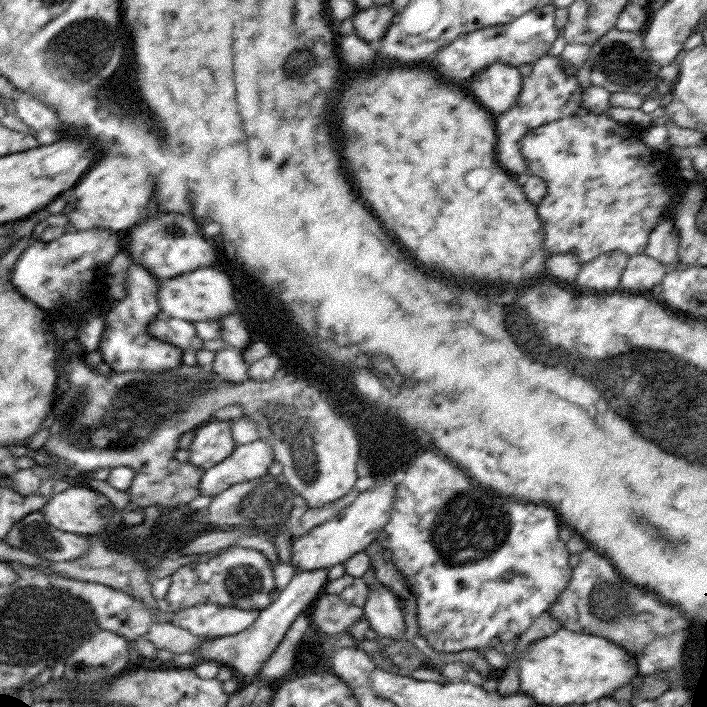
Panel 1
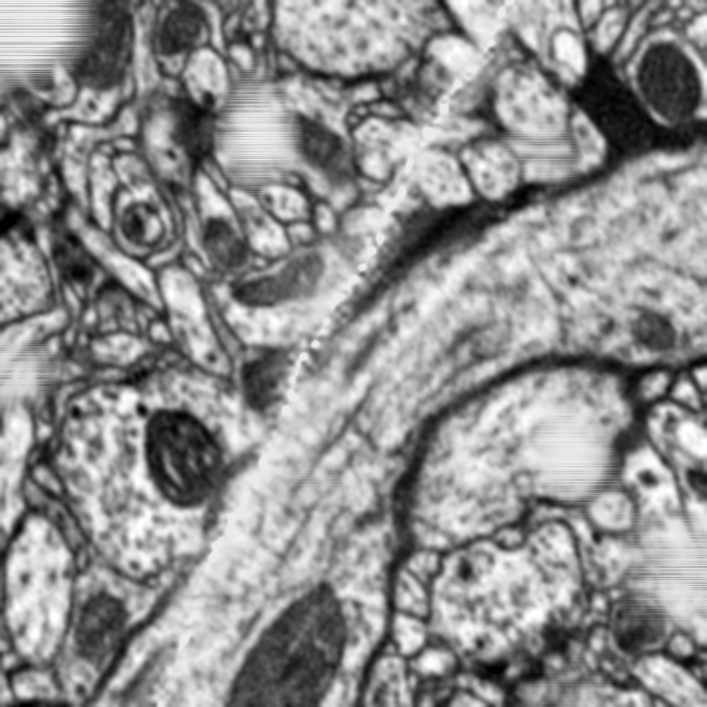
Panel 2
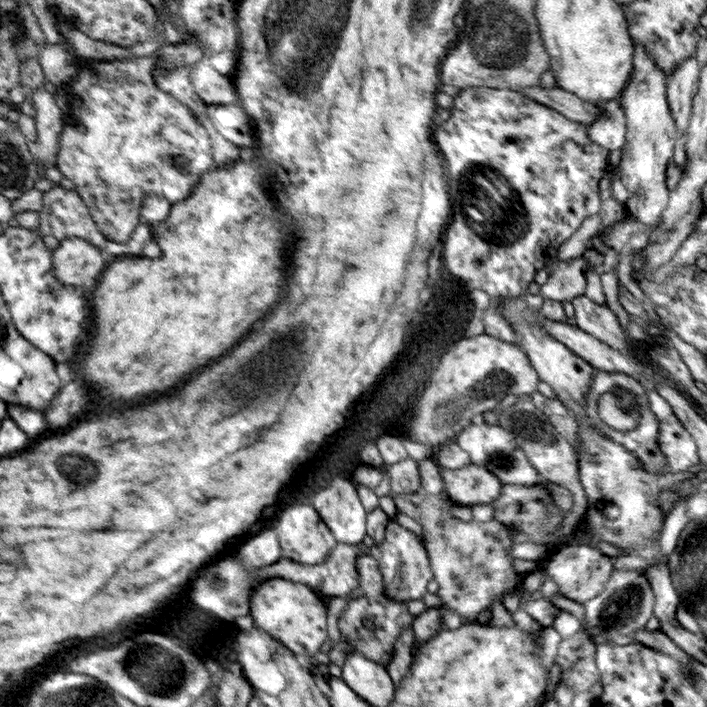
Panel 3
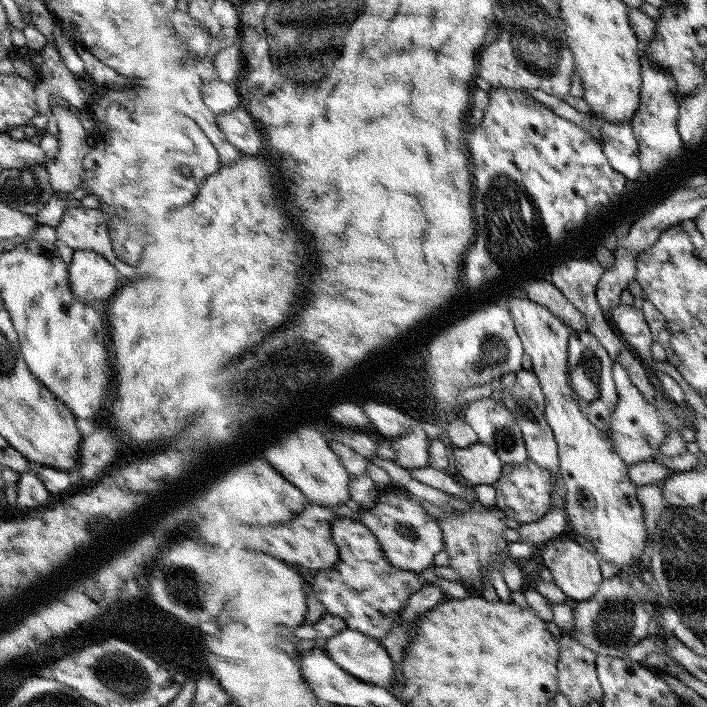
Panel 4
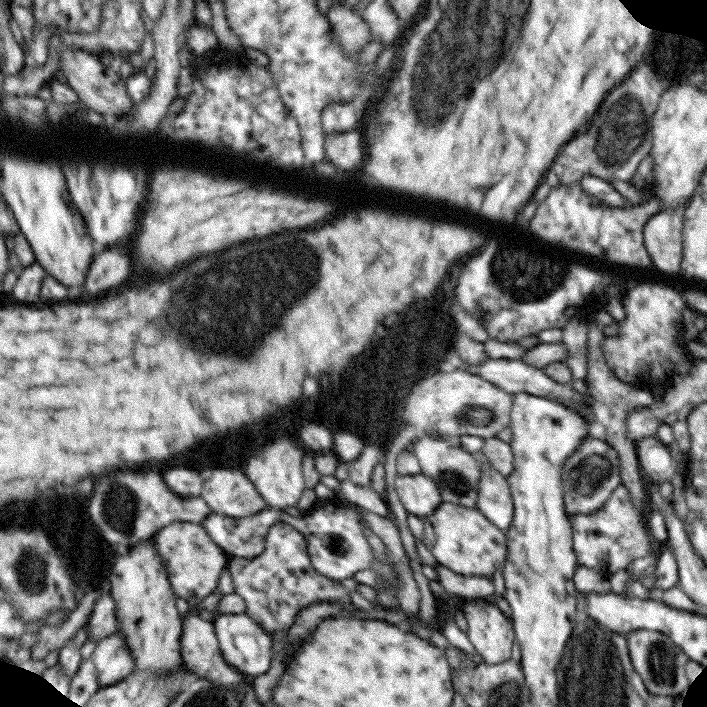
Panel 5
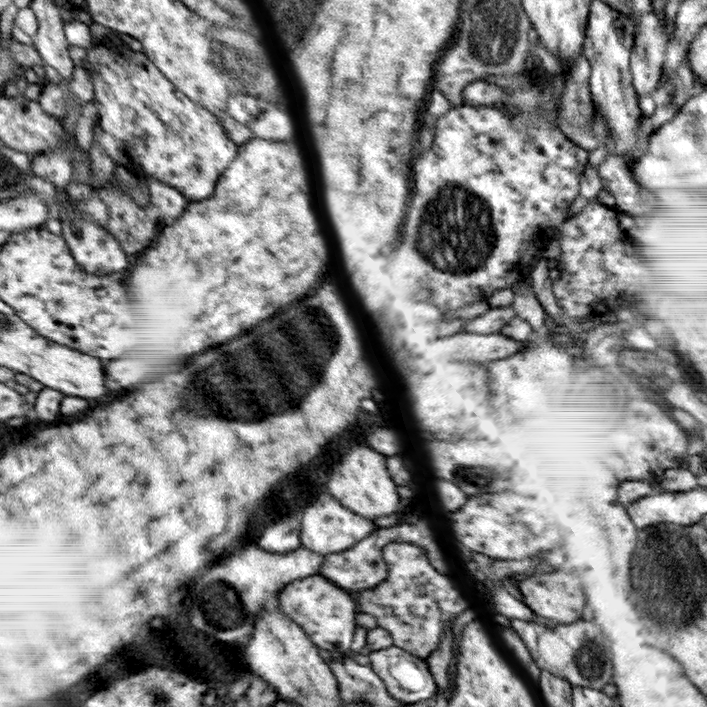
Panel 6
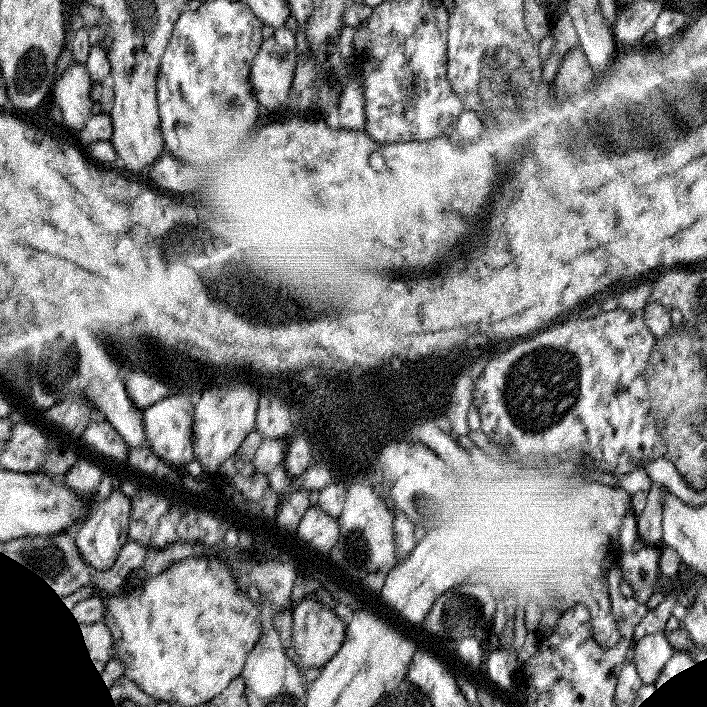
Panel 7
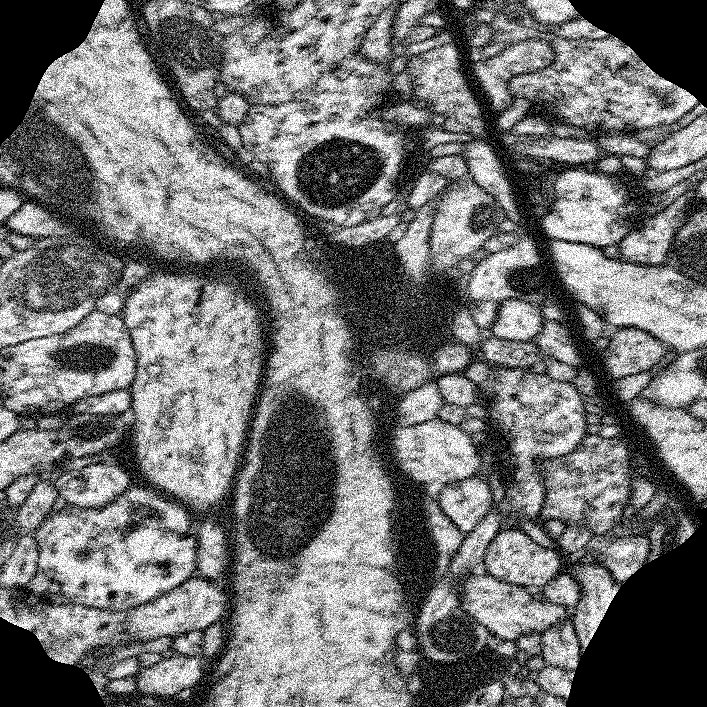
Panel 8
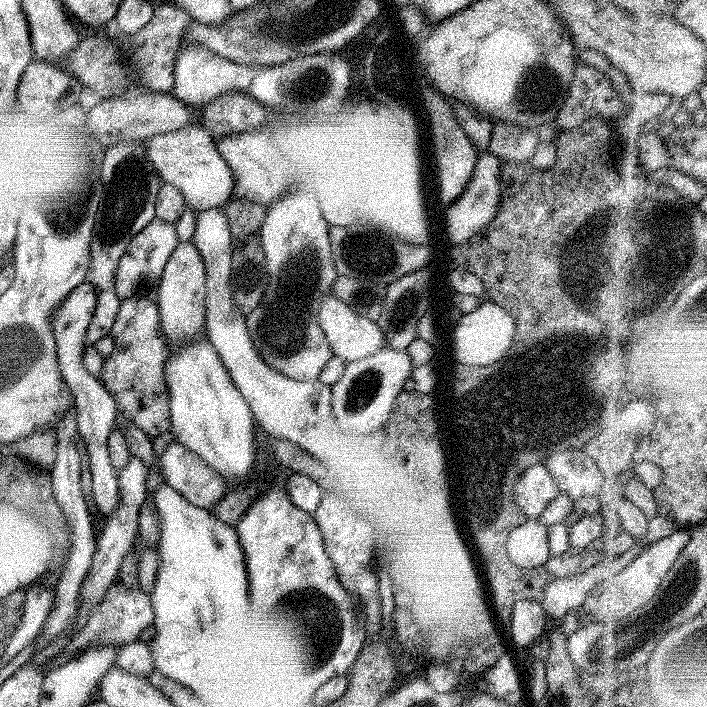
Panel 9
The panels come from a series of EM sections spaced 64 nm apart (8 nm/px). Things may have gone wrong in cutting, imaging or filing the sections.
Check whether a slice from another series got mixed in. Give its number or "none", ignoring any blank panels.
9

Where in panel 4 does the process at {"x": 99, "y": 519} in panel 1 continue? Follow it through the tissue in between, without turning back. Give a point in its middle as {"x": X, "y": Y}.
{"x": 575, "y": 571}

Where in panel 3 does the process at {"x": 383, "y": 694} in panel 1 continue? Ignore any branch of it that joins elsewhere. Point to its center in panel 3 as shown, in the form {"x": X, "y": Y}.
{"x": 650, "y": 140}

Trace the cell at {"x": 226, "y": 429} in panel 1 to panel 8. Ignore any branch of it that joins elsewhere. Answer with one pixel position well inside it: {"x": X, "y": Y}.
{"x": 521, "y": 320}

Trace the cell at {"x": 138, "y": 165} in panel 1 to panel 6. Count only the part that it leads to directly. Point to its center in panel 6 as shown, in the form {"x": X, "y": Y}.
{"x": 329, "y": 616}

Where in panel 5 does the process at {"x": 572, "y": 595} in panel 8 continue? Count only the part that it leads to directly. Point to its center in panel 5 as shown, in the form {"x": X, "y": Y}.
{"x": 199, "y": 649}

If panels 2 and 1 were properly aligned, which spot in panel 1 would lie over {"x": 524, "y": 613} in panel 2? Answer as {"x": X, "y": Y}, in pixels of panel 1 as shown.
{"x": 613, "y": 167}

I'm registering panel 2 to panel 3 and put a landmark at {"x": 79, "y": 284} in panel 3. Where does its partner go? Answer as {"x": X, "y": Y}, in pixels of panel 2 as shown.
{"x": 610, "y": 493}

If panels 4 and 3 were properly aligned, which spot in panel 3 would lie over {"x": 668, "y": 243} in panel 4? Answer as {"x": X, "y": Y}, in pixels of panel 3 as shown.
{"x": 688, "y": 283}

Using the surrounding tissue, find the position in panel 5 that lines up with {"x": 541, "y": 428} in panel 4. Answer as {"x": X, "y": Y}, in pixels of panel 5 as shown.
{"x": 500, "y": 492}

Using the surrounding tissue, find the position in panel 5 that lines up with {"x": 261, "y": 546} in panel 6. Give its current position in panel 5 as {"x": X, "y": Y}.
{"x": 168, "y": 477}

